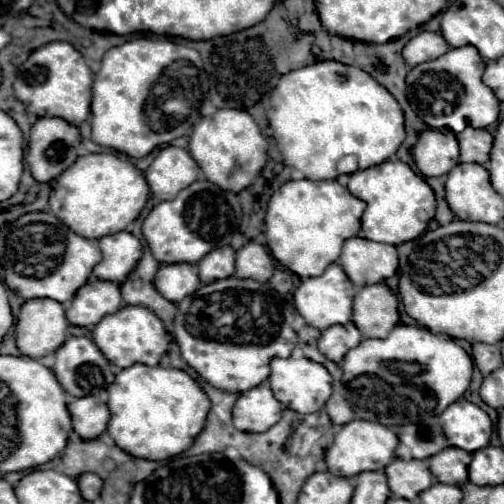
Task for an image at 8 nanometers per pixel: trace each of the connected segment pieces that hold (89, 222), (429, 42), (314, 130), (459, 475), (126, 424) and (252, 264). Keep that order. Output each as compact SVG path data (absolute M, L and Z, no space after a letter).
M110 152L80 156L66 172L62 172L62 176L58 176L56 188L60 190L60 198L52 200L52 214L58 216L72 232L78 232L78 236L86 236L90 240L124 230L140 216L150 196L144 174L132 162Z
M420 32L404 46L404 60L408 66L418 66L426 60L436 60L438 56L446 54L450 46L446 44L444 36L438 32Z
M322 60L310 66L292 70L280 78L272 96L272 110L268 110L268 122L274 130L274 140L284 156L284 164L300 170L308 180L332 180L338 176L338 162L354 154L360 168L370 168L386 162L404 142L404 114L394 96L378 84L368 72L358 66L346 66L336 60Z
M444 448L442 452L438 452L438 456L432 456L428 462L430 472L436 476L438 482L462 486L468 482L470 460L470 452L462 452L460 448Z
M134 364L130 368L124 368L114 384L108 388L108 408L110 408L110 424L108 434L114 438L114 442L128 454L144 460L166 460L172 456L178 456L186 452L194 438L202 432L206 416L210 412L210 398L202 392L202 388L184 372L176 368L162 368L162 366L146 366L146 364Z
M248 242L236 252L236 274L234 276L268 282L272 274L274 274L274 260L262 244Z

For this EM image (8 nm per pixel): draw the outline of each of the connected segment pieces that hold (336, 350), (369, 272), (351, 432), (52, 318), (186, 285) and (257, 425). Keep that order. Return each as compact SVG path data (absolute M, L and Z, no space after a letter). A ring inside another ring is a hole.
M350 322L342 326L330 326L322 332L318 340L318 350L332 362L340 364L350 348L356 348L362 342L360 330Z
M350 238L342 246L340 264L356 288L388 280L398 270L398 250L366 238Z
M352 420L342 426L342 430L334 436L334 444L326 452L328 472L334 476L350 478L366 470L384 470L386 464L394 460L396 446L398 446L398 436L384 424L370 420Z
M50 298L28 300L22 304L16 322L18 350L30 358L56 352L66 340L68 320L62 304Z
M166 264L156 272L154 286L170 302L180 302L198 290L198 268L194 264Z
M260 384L260 386L240 394L240 398L234 404L232 414L234 414L234 426L238 430L242 430L242 432L266 432L282 418L282 404L278 404L278 400L274 400L274 394L270 392L270 388L266 384Z

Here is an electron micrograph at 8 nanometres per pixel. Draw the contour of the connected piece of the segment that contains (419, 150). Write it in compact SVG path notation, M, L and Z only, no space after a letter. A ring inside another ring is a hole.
M424 130L412 150L422 176L444 176L458 164L458 140L452 130Z

